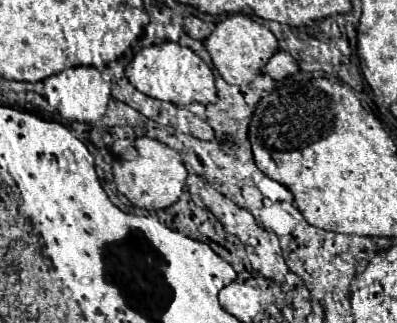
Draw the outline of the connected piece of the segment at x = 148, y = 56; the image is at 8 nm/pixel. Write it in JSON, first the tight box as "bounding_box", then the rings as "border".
{"bounding_box":[125,42,217,106],"border":[[[163,42],[163,44],[151,44],[135,54],[131,64],[125,70],[127,80],[133,88],[137,88],[141,94],[165,102],[173,102],[177,106],[189,106],[193,102],[197,104],[211,104],[217,102],[217,92],[213,84],[213,72],[209,66],[189,48],[175,44],[175,42]]]}

